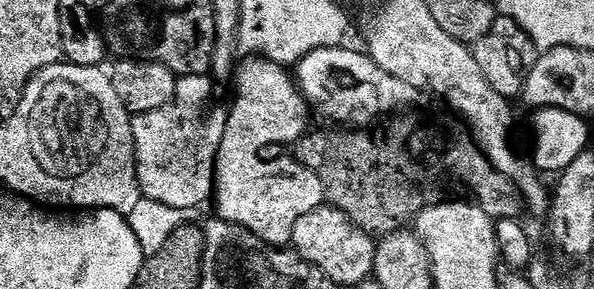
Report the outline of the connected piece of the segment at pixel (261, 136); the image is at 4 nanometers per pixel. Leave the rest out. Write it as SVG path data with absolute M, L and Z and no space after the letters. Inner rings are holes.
M261 59L246 61L249 62L242 69L240 66L235 73L237 98L234 99L233 106L228 106L223 139L219 143L217 162L213 164L213 192L215 202L217 201L216 216L227 223L241 225L269 245L285 247L293 240L295 223L299 223L299 219L303 219L307 211L317 210L321 204L326 202L325 188L322 180L309 168L303 167L294 156L286 155L279 159L265 161L259 155L259 150L267 147L267 143L279 143L289 147L300 141L306 133L310 132L311 110L286 66Z

